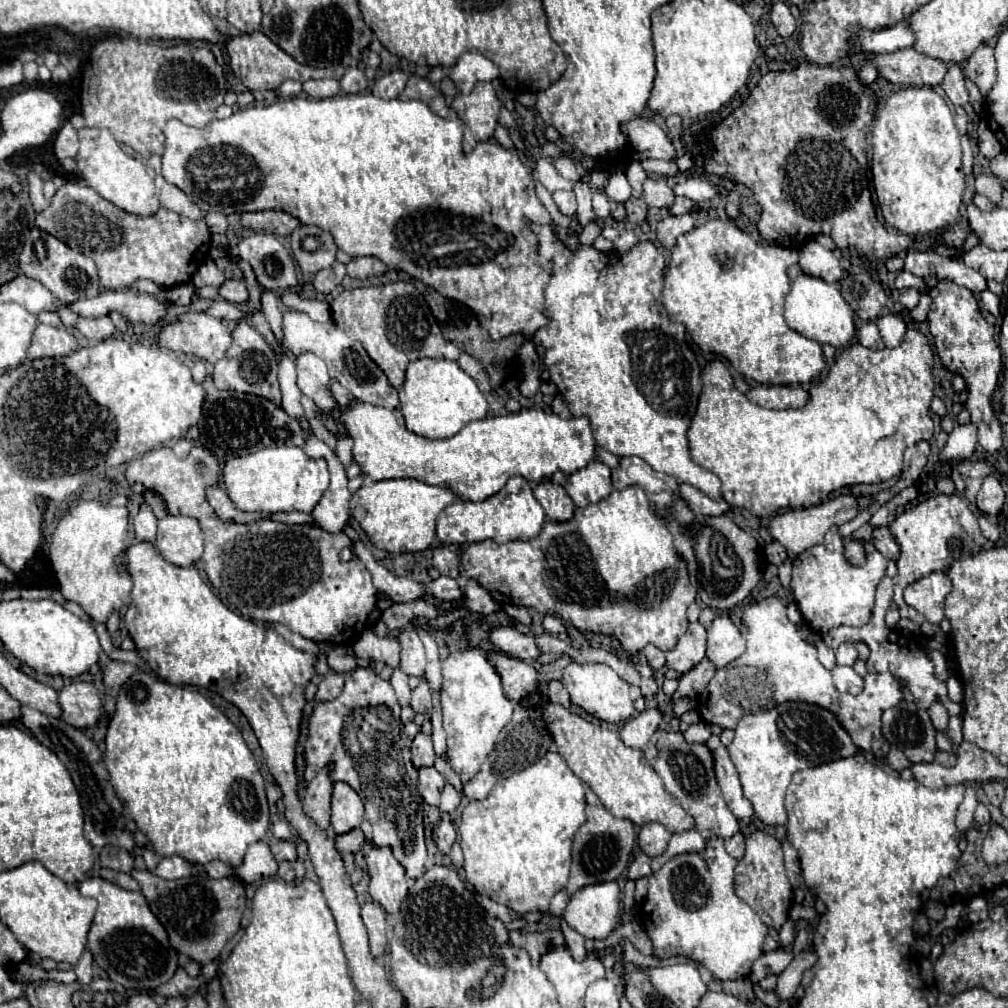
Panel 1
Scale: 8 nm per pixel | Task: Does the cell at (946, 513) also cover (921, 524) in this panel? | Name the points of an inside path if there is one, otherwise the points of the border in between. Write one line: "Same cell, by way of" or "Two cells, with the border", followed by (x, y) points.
Same cell, by way of (940, 512), (934, 517)

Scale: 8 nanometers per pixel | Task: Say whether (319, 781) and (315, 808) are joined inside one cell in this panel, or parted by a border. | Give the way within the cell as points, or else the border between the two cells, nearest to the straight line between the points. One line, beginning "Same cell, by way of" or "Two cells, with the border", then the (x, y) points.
Same cell, by way of (323, 800)

